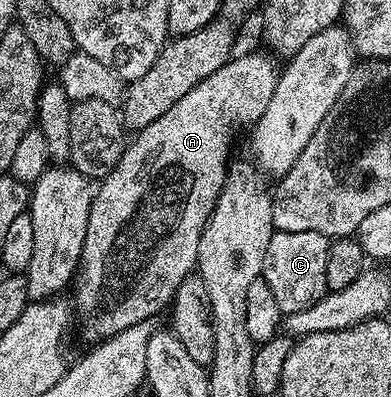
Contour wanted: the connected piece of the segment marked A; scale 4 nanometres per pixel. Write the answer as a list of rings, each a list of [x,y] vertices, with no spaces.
[[[265,51],[262,52],[250,52],[247,56],[235,55],[227,64],[220,66],[220,70],[216,70],[216,74],[208,74],[208,78],[204,78],[204,82],[200,82],[195,88],[188,90],[188,94],[184,94],[184,98],[180,98],[180,102],[176,102],[171,108],[164,110],[164,114],[160,114],[160,118],[156,118],[156,122],[144,126],[137,132],[133,137],[134,141],[131,144],[129,141],[123,147],[120,162],[116,162],[116,166],[108,173],[106,179],[97,185],[94,201],[88,214],[88,234],[84,234],[84,250],[78,263],[76,279],[72,284],[72,293],[74,292],[72,308],[77,319],[78,316],[82,319],[82,324],[86,327],[88,335],[98,336],[94,338],[105,338],[116,335],[120,330],[128,330],[128,326],[153,321],[155,319],[153,316],[165,304],[167,307],[171,303],[180,282],[184,282],[184,278],[195,271],[200,250],[200,234],[204,234],[204,226],[216,206],[218,195],[222,193],[222,187],[226,184],[226,173],[228,165],[231,163],[230,143],[234,140],[234,127],[237,124],[252,126],[260,118],[260,114],[264,114],[264,110],[268,110],[268,102],[272,102],[272,96],[276,94],[280,64],[273,55],[267,54]]]

